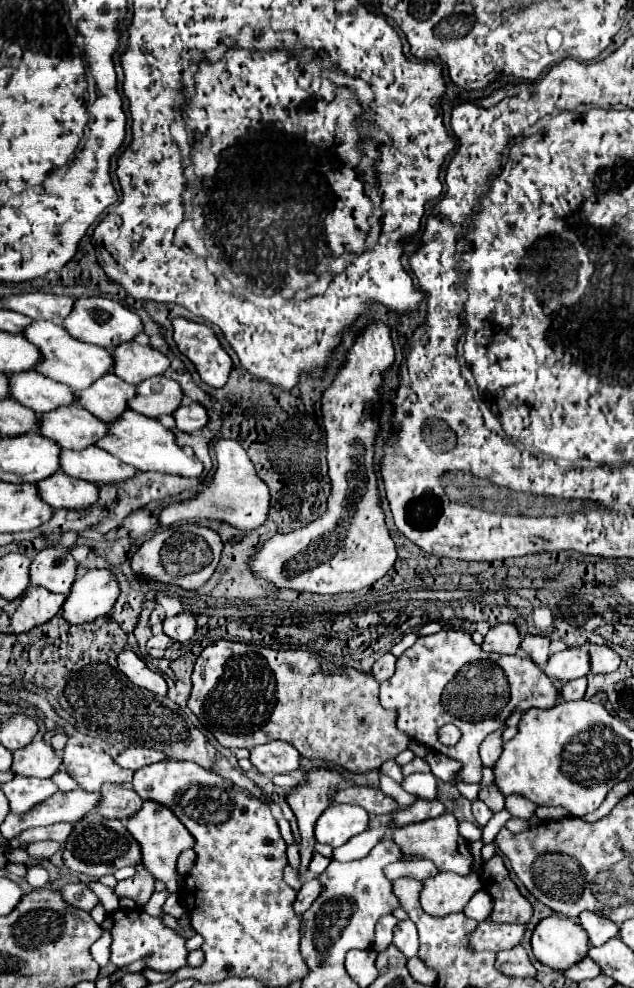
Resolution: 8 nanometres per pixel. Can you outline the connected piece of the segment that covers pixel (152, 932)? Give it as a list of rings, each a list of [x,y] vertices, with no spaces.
[[[116,909],[112,913],[106,913],[106,919],[100,923],[102,929],[110,931],[112,945],[110,945],[110,961],[118,969],[128,967],[130,963],[148,957],[146,967],[154,971],[178,971],[186,965],[186,939],[180,937],[174,929],[166,927],[162,923],[162,917],[152,917],[142,909]]]

